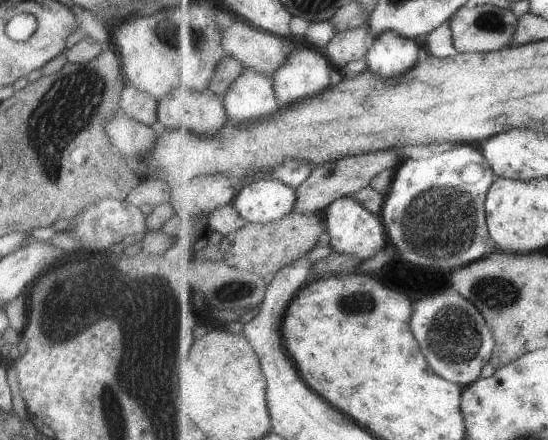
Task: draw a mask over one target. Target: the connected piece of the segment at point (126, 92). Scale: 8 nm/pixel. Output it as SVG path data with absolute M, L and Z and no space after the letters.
M127 82L120 91L118 105L119 111L136 123L152 125L156 121L156 100Z

